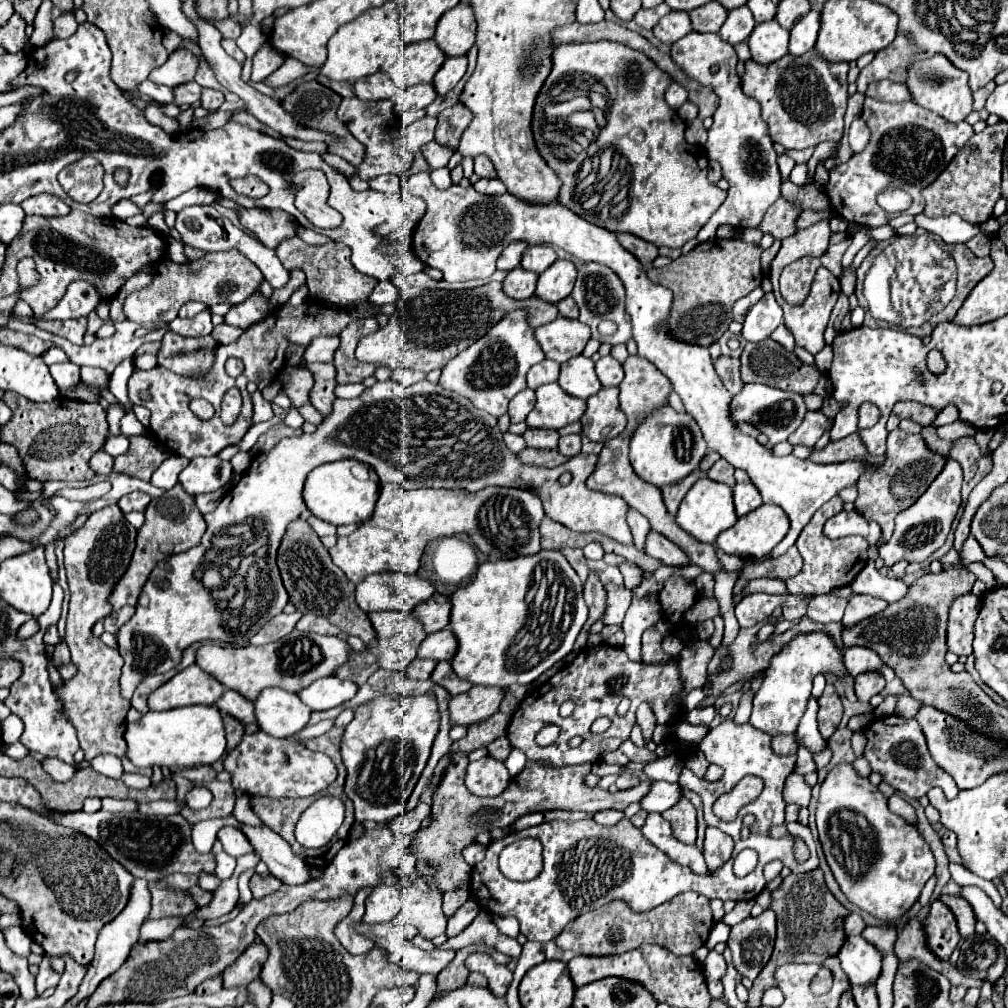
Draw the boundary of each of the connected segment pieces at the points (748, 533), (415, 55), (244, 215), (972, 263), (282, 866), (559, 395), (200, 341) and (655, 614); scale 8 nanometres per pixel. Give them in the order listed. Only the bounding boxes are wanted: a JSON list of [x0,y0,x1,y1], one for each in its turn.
[[717,504,789,558],[393,40,445,88],[237,210,299,250],[945,244,993,314],[241,826,309,884],[525,382,585,430],[157,330,217,376],[621,596,663,660]]

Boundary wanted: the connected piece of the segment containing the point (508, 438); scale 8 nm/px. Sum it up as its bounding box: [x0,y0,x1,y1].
[503,432,525,454]

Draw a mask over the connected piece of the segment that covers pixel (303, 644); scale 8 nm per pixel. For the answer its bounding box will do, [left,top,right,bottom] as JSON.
[197,630,349,700]

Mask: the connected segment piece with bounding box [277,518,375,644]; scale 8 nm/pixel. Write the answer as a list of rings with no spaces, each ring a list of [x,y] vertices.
[[[293,520],[287,526],[287,532],[281,540],[279,552],[277,552],[277,566],[281,570],[281,578],[285,584],[285,590],[289,594],[289,602],[295,604],[301,612],[311,612],[317,616],[325,616],[331,624],[341,628],[343,634],[359,636],[365,644],[375,644],[375,630],[361,608],[357,608],[355,602],[355,584],[347,580],[345,572],[341,572],[327,548],[321,544],[315,530],[305,520]]]

